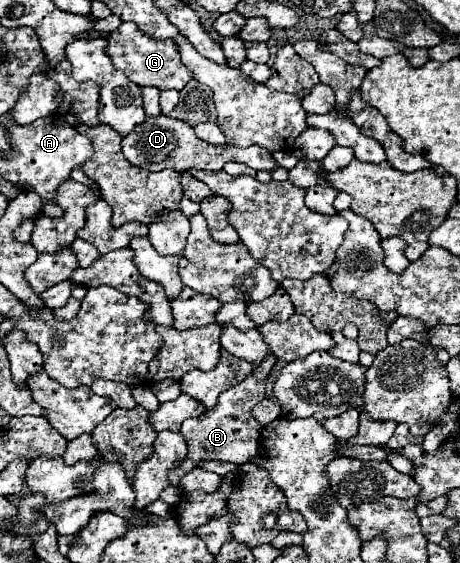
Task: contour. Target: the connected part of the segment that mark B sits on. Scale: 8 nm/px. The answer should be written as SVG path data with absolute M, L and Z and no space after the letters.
M266 359L256 367L256 371L252 371L244 381L240 381L238 385L234 385L232 389L224 391L218 397L218 403L214 405L214 409L208 409L202 413L202 417L196 419L186 419L182 423L182 435L188 443L188 457L186 461L182 461L172 473L170 473L170 481L174 487L178 487L180 479L194 469L200 461L206 459L220 459L220 461L230 461L236 465L248 463L256 457L258 453L258 439L260 439L260 429L262 425L252 417L252 407L258 405L264 397L264 379L268 377L272 369L272 363L268 365Z

